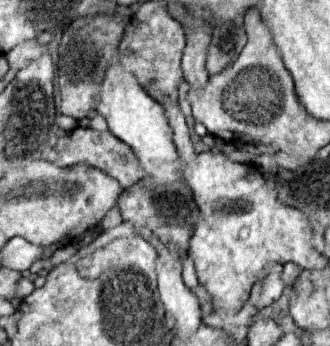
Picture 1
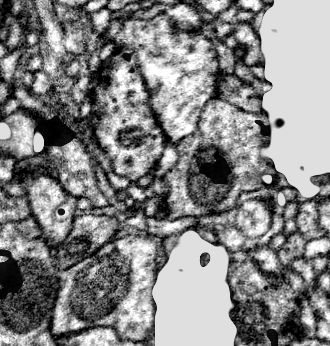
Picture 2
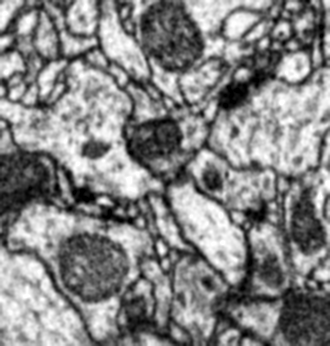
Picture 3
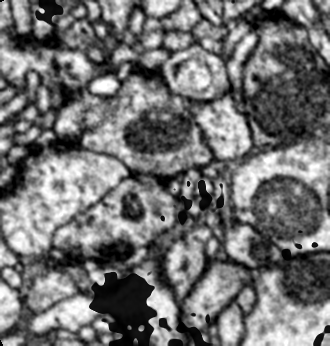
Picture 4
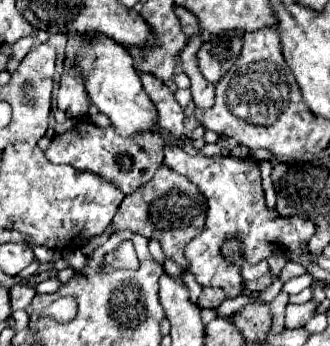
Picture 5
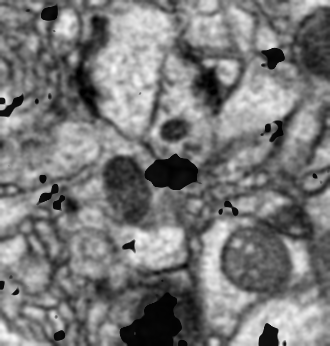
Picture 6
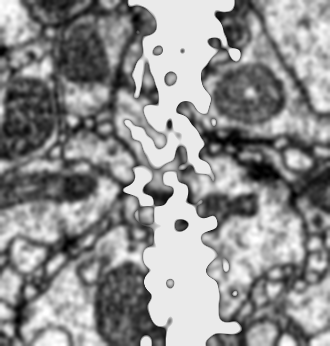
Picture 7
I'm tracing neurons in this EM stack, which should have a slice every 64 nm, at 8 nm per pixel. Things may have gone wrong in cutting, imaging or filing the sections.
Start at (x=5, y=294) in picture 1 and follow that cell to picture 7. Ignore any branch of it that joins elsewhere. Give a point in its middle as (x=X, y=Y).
(x=9, y=288)

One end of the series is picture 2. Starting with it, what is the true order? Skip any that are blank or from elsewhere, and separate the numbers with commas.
2, 4, 6, 5, 3, 1, 7

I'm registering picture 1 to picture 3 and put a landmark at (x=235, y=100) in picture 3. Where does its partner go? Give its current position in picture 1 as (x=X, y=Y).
(x=83, y=231)

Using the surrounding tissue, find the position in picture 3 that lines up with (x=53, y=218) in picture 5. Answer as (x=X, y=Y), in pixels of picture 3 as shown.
(x=265, y=109)

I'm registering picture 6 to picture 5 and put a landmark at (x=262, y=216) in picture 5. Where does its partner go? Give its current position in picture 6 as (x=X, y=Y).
(x=132, y=274)

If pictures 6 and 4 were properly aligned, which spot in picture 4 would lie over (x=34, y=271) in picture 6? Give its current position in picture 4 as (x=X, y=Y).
(x=183, y=10)

